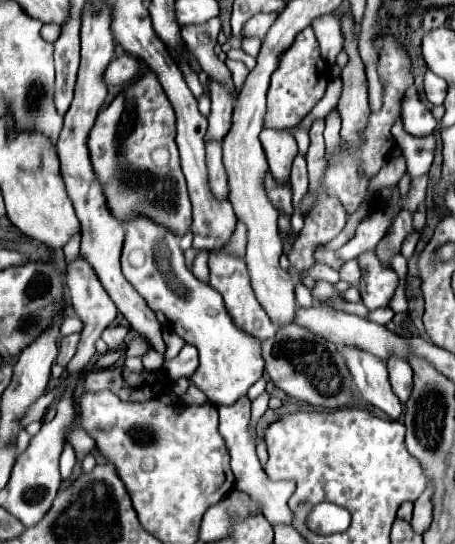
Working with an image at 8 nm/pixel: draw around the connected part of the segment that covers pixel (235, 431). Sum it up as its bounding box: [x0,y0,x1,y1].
[219,397,293,523]

